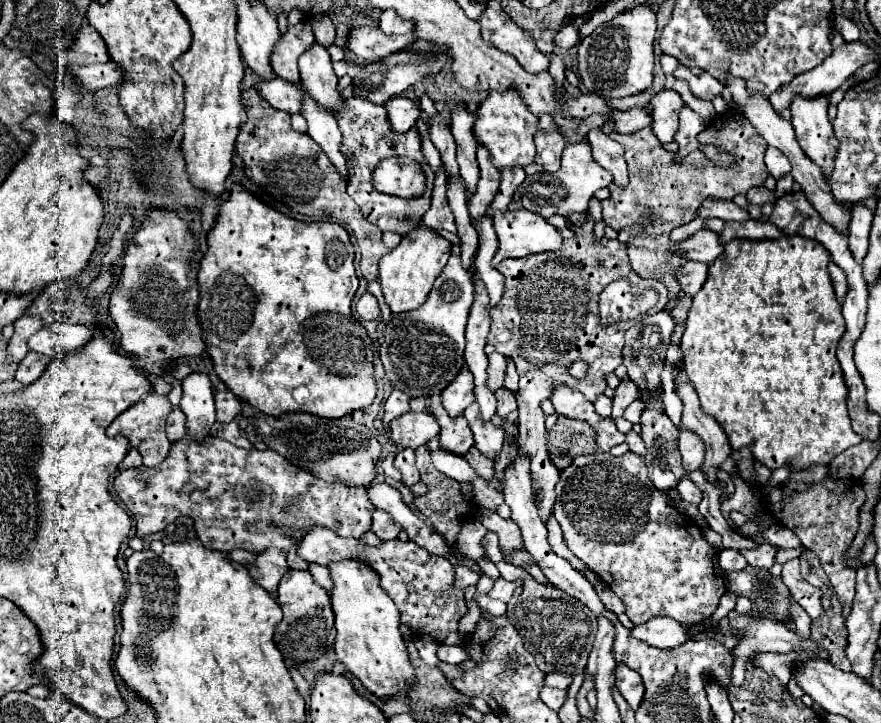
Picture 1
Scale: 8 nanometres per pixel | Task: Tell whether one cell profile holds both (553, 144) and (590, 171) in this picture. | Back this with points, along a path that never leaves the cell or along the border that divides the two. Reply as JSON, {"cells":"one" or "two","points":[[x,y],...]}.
{"cells":"two","points":[[545,170],[549,171],[550,173],[558,171],[558,169],[561,167],[562,155],[567,144]]}

